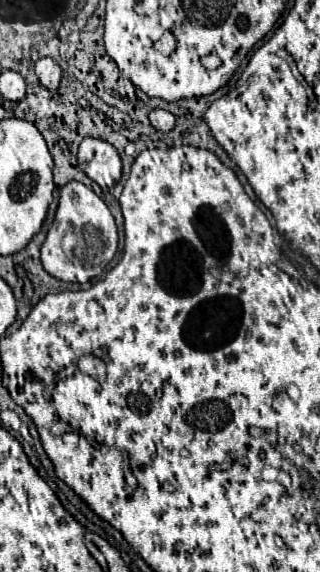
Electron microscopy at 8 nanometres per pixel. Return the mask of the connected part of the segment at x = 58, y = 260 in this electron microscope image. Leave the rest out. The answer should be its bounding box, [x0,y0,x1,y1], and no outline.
[41,182,117,284]

